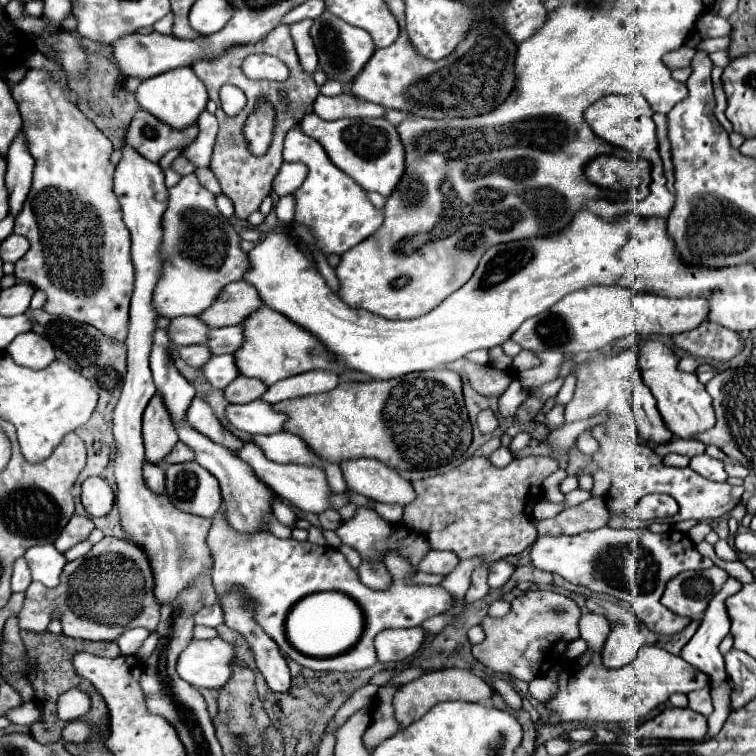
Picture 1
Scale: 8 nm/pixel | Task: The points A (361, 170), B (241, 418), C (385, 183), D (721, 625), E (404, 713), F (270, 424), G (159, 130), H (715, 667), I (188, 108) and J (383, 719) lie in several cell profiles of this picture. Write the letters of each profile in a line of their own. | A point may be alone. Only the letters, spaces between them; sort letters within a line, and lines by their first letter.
A C
B F
D H
E
G
I
J

